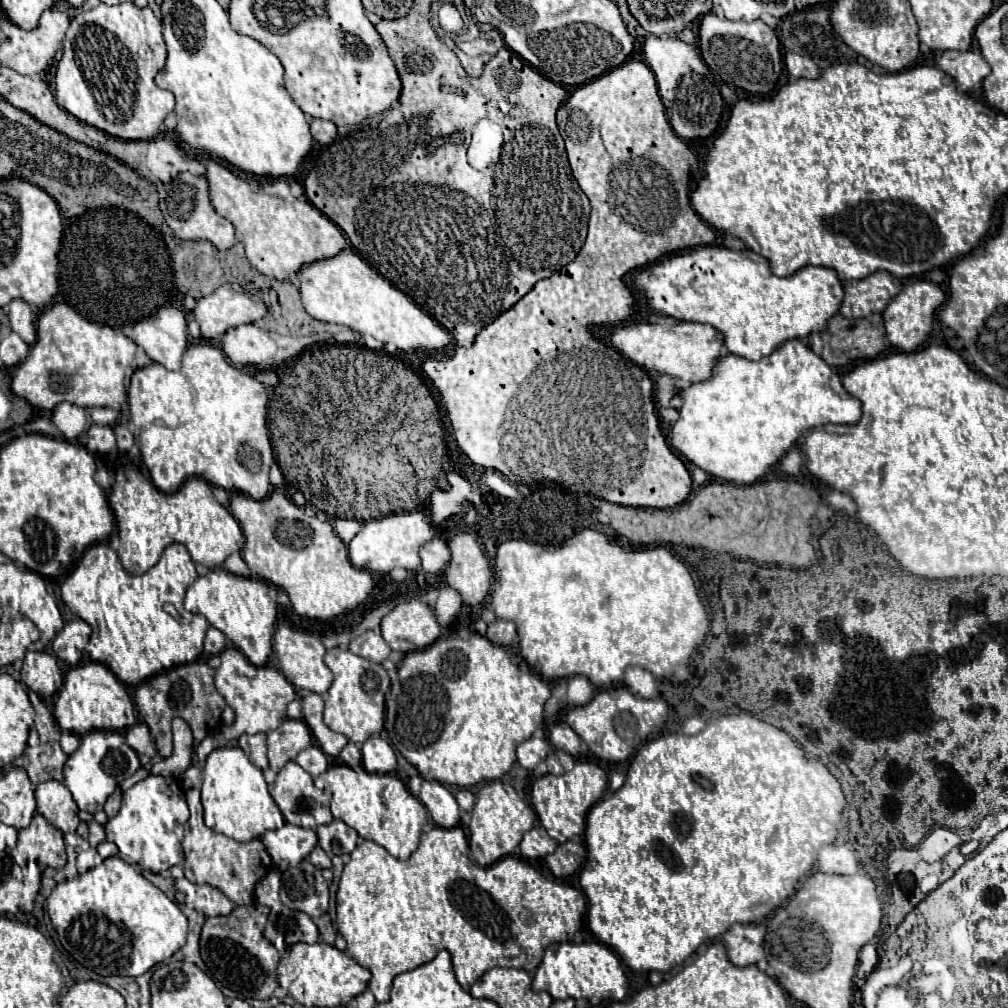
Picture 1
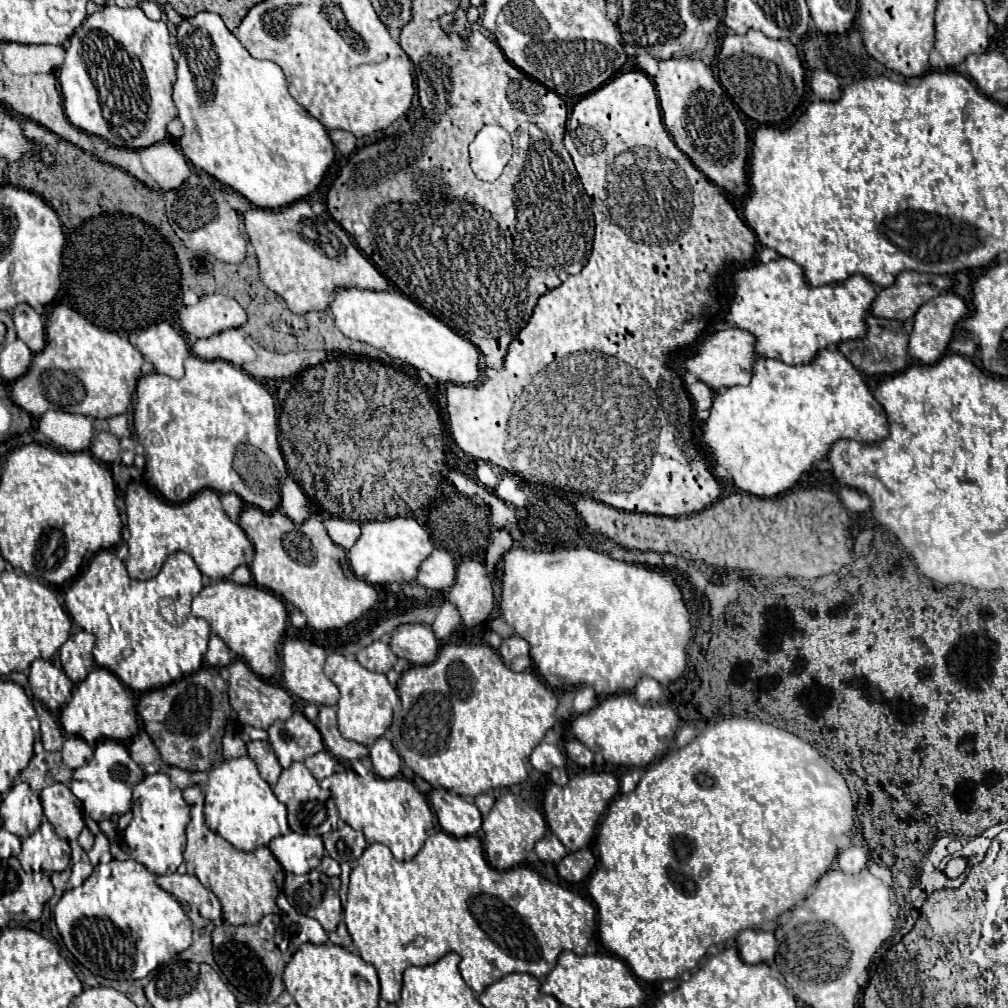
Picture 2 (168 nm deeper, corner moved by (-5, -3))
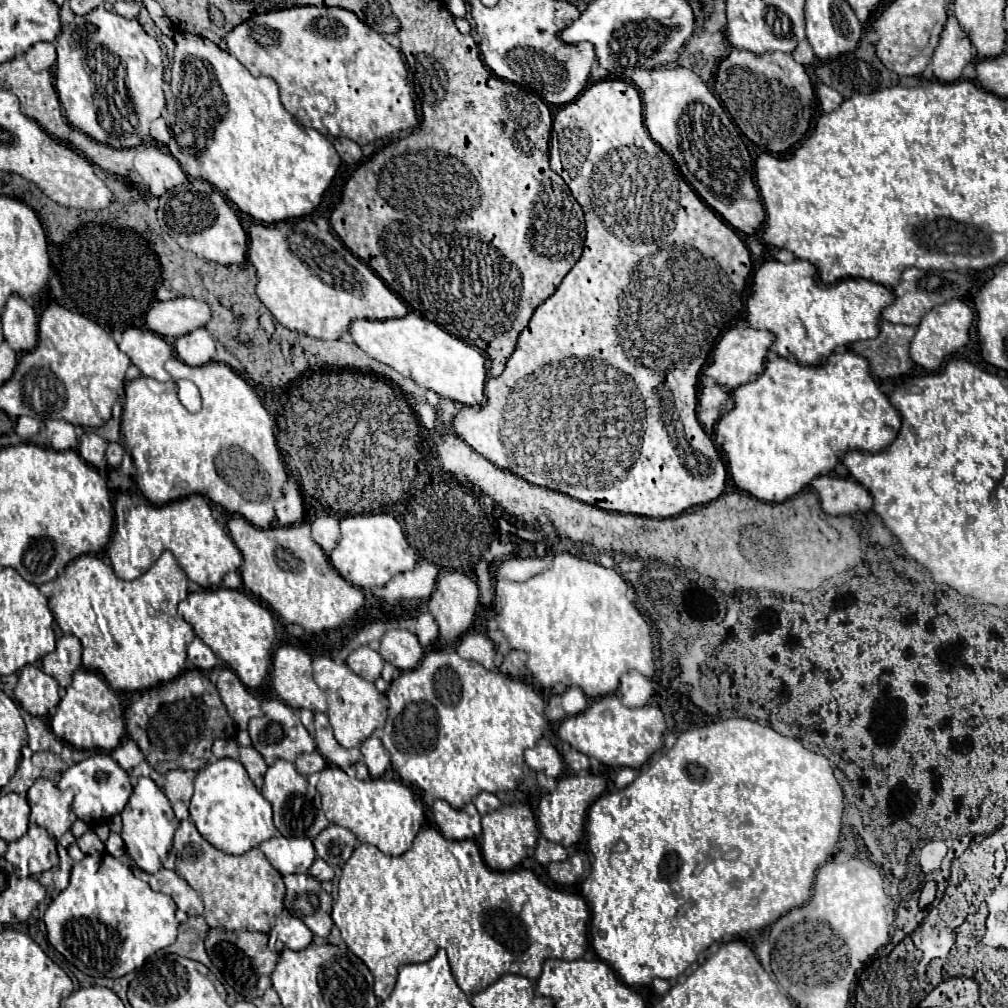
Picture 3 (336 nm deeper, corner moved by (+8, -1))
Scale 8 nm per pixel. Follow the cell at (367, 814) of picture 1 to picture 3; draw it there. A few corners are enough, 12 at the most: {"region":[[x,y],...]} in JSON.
{"region":[[317,751],[295,769],[361,843],[411,849],[423,807],[399,781],[361,781]]}

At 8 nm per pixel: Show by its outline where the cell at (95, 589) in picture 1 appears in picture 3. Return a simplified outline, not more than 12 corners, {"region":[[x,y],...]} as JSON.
{"region":[[169,551],[135,581],[81,555],[49,609],[115,691],[175,679],[195,631]]}

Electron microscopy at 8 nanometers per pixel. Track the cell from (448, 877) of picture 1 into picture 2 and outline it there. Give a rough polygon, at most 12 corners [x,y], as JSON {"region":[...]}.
{"region":[[476,835],[368,845],[344,923],[400,999],[450,951],[476,995],[584,953],[596,907]]}

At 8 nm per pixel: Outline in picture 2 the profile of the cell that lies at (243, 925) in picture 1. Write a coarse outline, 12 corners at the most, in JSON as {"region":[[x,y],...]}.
{"region":[[280,915],[222,921],[212,951],[230,985],[254,1003],[284,991]]}

